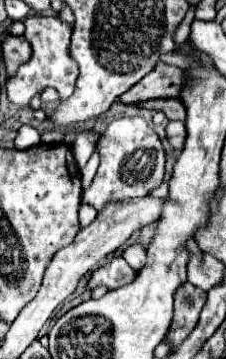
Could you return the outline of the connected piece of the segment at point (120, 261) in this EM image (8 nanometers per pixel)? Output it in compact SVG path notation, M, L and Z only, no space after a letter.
M114 257L112 261L108 261L98 271L92 273L88 287L94 289L98 285L106 285L108 289L116 289L134 281L134 277L136 277L136 271L124 261L124 257Z

